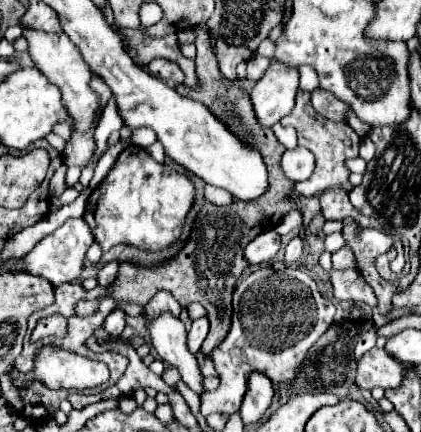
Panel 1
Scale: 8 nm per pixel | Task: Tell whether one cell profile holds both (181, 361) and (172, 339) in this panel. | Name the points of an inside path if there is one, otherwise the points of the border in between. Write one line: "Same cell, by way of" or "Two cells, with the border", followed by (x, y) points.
Same cell, by way of (177, 350)

